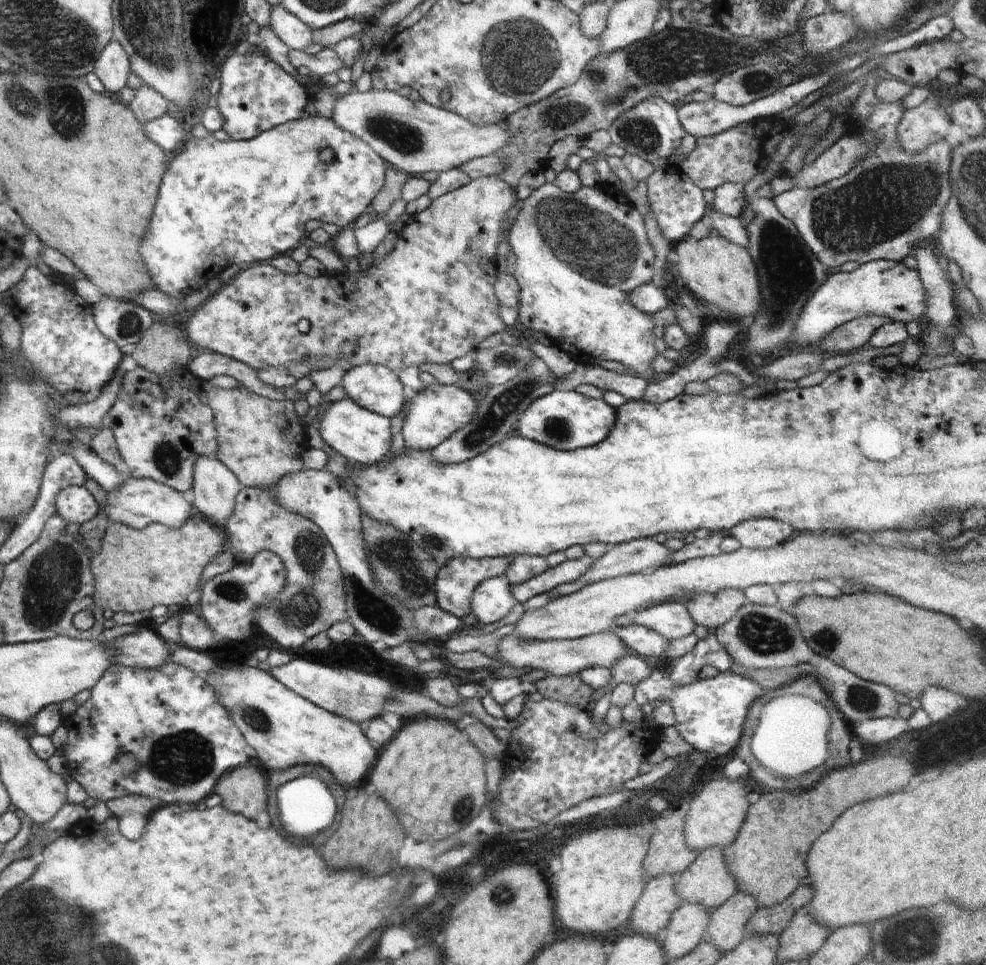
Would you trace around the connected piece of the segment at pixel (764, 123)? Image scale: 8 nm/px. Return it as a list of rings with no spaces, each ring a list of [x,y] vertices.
[[[777,118],[764,119],[738,124],[735,130],[729,130],[710,137],[696,138],[696,148],[688,154],[680,167],[680,171],[689,177],[689,180],[698,186],[698,189],[712,189],[715,191],[722,184],[742,182],[748,183],[755,177],[768,160],[772,159],[776,147],[788,136],[799,137],[796,146],[806,134],[806,128],[802,128],[801,135],[790,133],[790,126]]]

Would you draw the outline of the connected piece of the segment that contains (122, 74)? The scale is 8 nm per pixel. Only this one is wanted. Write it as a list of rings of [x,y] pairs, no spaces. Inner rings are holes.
[[[112,39],[99,55],[94,73],[109,95],[118,97],[120,90],[127,86],[130,64],[126,52],[116,40]]]

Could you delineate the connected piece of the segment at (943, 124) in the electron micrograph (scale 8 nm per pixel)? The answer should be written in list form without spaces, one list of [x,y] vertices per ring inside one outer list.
[[[929,97],[926,102],[906,109],[897,127],[897,144],[905,151],[918,153],[949,134],[949,114],[944,97]]]

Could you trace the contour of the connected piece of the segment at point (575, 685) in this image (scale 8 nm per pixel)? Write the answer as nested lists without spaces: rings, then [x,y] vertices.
[[[578,675],[546,676],[542,680],[538,679],[534,690],[539,692],[544,699],[557,701],[564,705],[576,706],[572,700],[584,698],[584,700],[588,700],[586,710],[590,709],[589,705],[593,701],[595,693],[595,690],[585,684]]]

